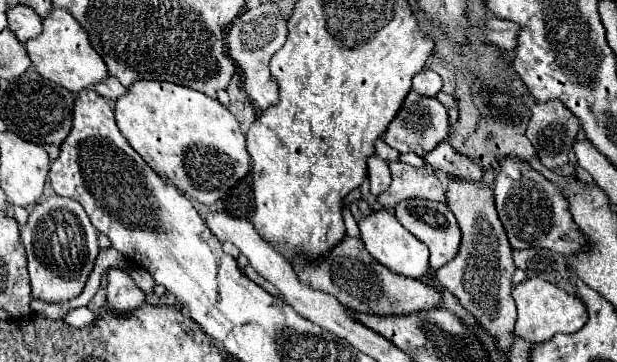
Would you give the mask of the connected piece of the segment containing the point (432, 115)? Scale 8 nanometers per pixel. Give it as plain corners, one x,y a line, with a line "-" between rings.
409,92
403,100
401,110
393,118
393,122
387,126
387,132
383,140
395,148
397,152
413,152
419,156
425,156
429,150
437,148
445,138
449,136
449,120
447,120
447,108
437,98
419,96
417,92

